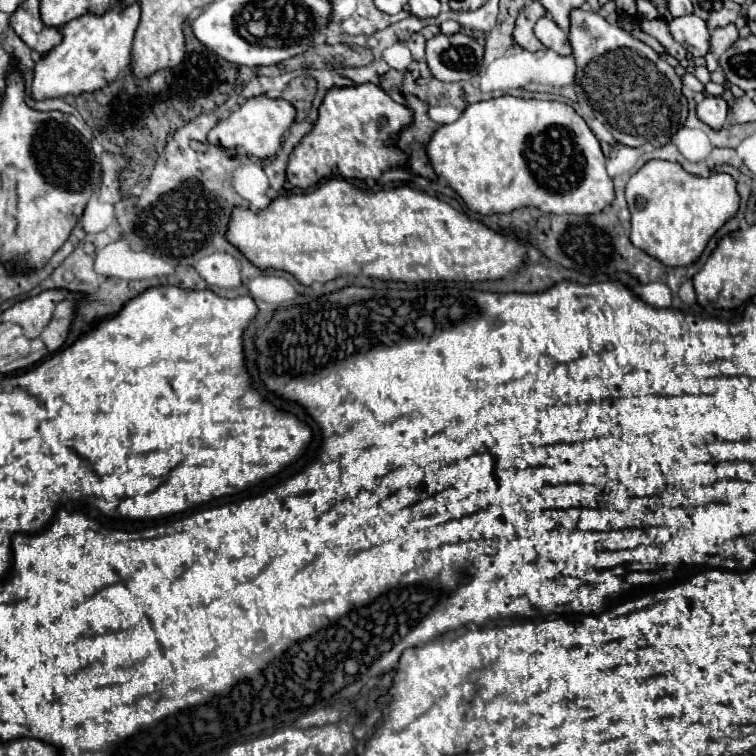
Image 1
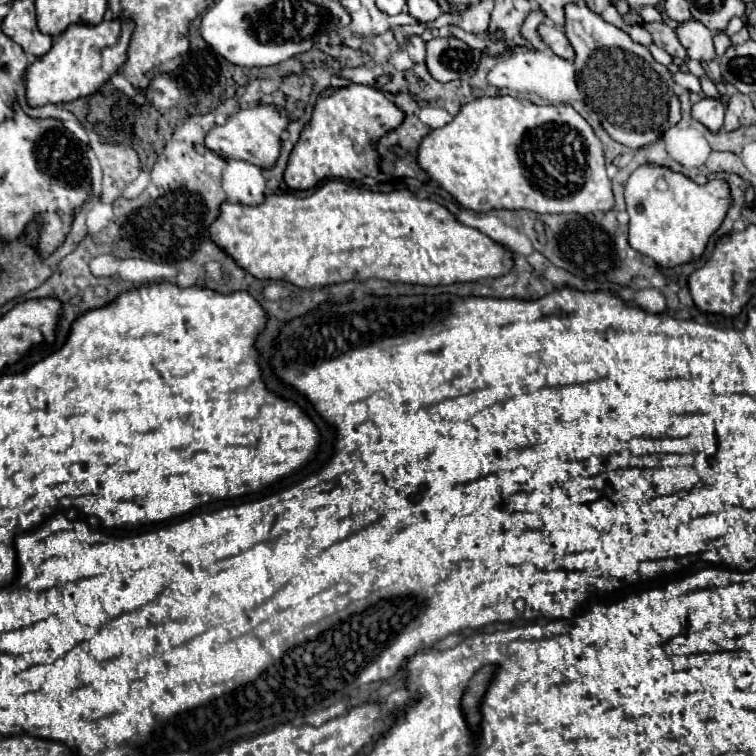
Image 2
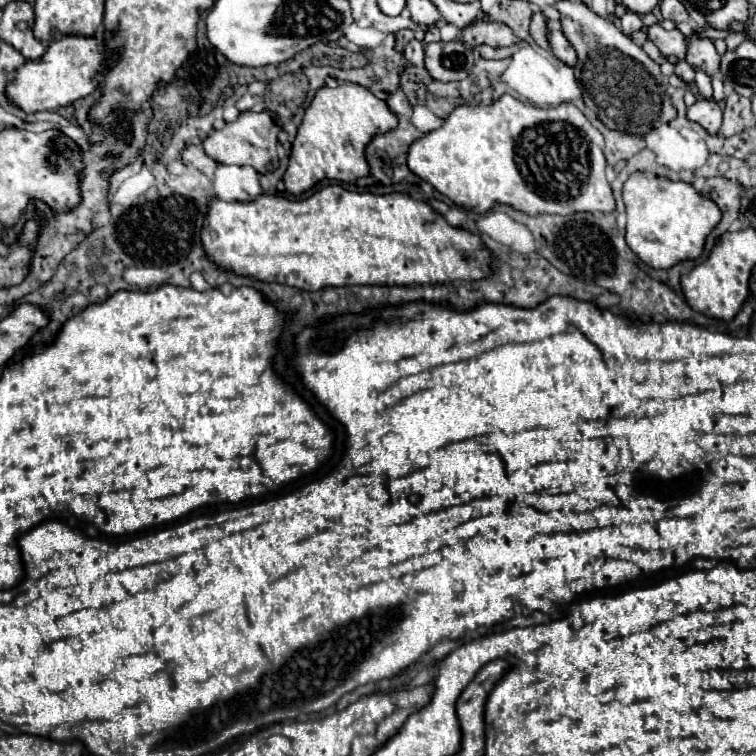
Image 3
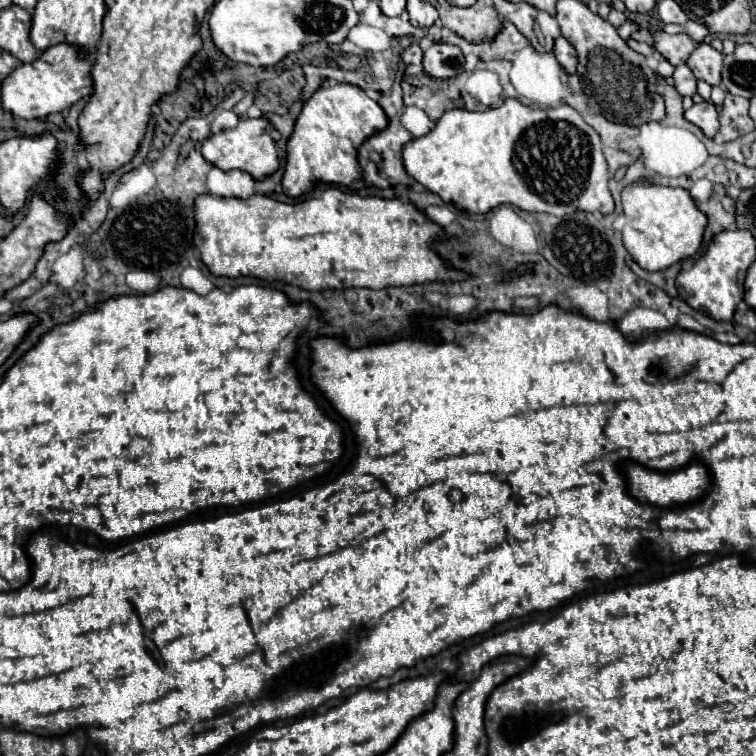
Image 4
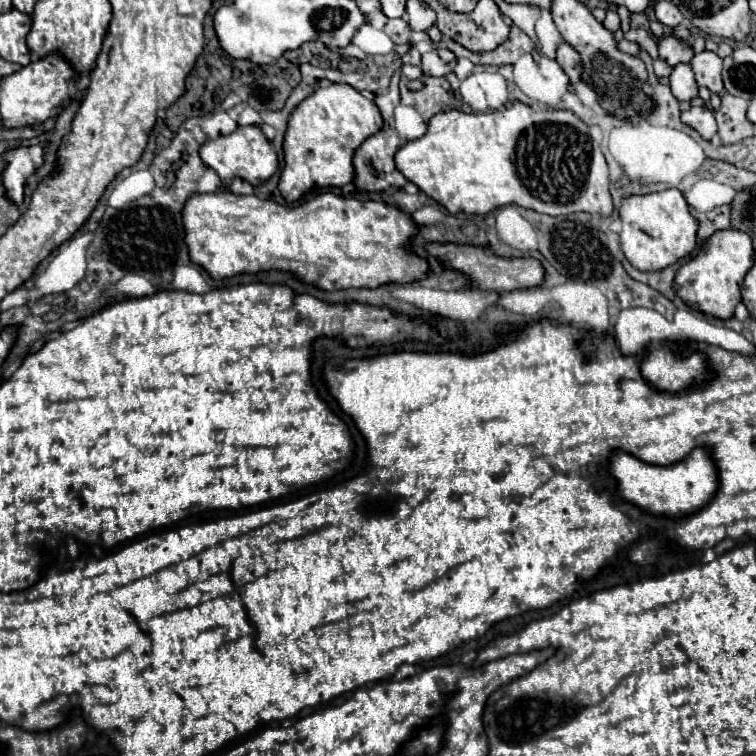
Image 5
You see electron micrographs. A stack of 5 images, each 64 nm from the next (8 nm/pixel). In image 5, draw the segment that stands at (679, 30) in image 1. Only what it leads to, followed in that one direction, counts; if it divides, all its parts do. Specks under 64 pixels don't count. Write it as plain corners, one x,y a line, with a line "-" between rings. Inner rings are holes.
702,50
702,52
694,54
694,58
690,60
690,66
694,70
698,86
706,86
706,88
710,88
710,92
718,92
718,94
724,92
722,76
720,76
722,58
716,52

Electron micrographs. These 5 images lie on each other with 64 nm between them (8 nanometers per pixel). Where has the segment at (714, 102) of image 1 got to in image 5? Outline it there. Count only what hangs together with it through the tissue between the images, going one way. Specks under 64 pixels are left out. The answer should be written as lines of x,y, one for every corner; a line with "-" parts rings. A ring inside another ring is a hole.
692,106
690,110
682,112
682,122
696,128
704,140
710,140
716,134
716,118
708,106

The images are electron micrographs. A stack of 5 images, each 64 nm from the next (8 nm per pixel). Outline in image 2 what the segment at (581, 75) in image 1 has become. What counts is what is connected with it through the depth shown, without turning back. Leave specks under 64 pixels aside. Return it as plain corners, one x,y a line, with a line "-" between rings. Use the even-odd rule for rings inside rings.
568,4
566,38
576,52
576,84
592,104
604,130
620,144
636,150
660,140
664,128
680,122
680,100
674,92
674,74
654,60
652,52
634,42
624,30
608,24
584,4

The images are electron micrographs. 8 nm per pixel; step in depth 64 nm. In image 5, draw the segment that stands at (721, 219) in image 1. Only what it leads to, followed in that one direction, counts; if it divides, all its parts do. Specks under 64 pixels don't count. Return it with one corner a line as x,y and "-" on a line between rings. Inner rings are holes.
678,188
626,196
620,206
620,218
622,252
626,254
630,264
642,272
656,272
670,264
676,264
680,258
692,254
692,250
696,248
698,224
696,218
690,214
684,194
-
638,230
648,236
638,236

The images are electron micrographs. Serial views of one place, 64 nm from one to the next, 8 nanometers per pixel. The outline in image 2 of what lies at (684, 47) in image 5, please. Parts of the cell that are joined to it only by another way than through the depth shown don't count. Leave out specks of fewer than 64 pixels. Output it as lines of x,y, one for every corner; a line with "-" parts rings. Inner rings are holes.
652,22
652,24
642,24
654,38
654,44
664,48
672,58
684,60
684,46
678,42
674,30
666,26
664,22

